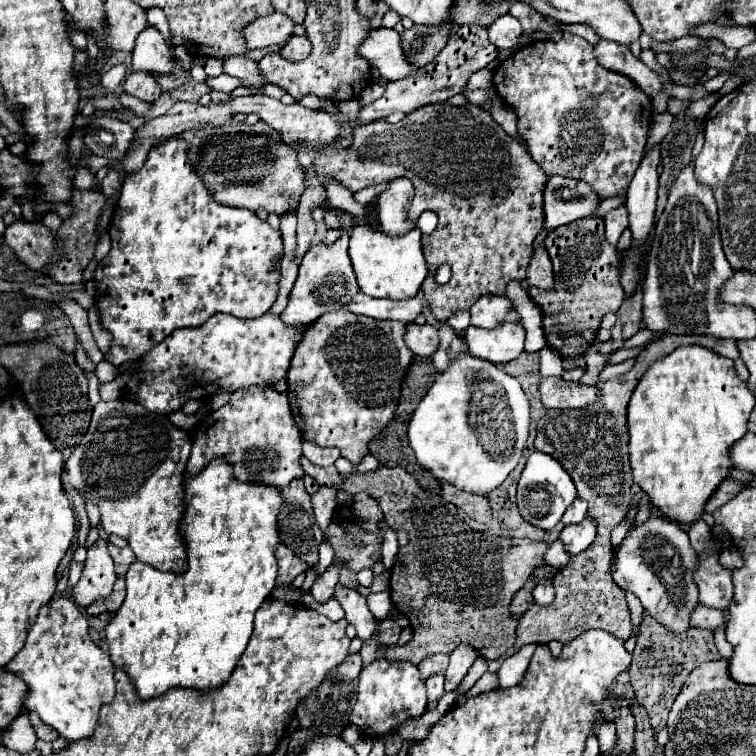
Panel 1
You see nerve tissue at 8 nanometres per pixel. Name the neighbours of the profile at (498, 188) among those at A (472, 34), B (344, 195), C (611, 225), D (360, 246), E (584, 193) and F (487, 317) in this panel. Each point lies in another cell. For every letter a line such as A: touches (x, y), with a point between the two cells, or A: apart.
A: touches (427, 105)
B: touches (340, 183)
C: apart
D: touches (424, 259)
E: touches (542, 202)
F: touches (486, 293)

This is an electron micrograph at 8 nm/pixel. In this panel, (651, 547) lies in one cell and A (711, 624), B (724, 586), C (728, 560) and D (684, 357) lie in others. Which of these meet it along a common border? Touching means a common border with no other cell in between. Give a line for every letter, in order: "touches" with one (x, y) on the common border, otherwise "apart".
A: touches (690, 615)
B: touches (695, 579)
C: apart
D: touches (671, 519)

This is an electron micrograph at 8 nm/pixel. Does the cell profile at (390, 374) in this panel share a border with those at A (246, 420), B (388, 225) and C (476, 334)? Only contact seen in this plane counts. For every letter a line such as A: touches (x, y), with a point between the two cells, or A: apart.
A: touches (294, 414)
B: apart
C: apart

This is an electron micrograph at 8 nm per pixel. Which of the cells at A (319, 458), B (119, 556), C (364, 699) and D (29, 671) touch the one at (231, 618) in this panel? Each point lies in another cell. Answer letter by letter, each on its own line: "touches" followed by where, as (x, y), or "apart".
A: apart
B: touches (129, 567)
C: apart
D: touches (111, 659)

